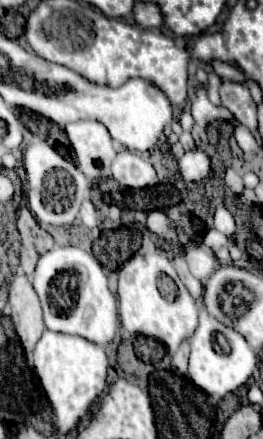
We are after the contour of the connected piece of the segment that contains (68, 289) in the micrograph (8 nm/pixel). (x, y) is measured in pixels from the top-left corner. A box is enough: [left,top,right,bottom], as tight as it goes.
[33,246,119,346]

